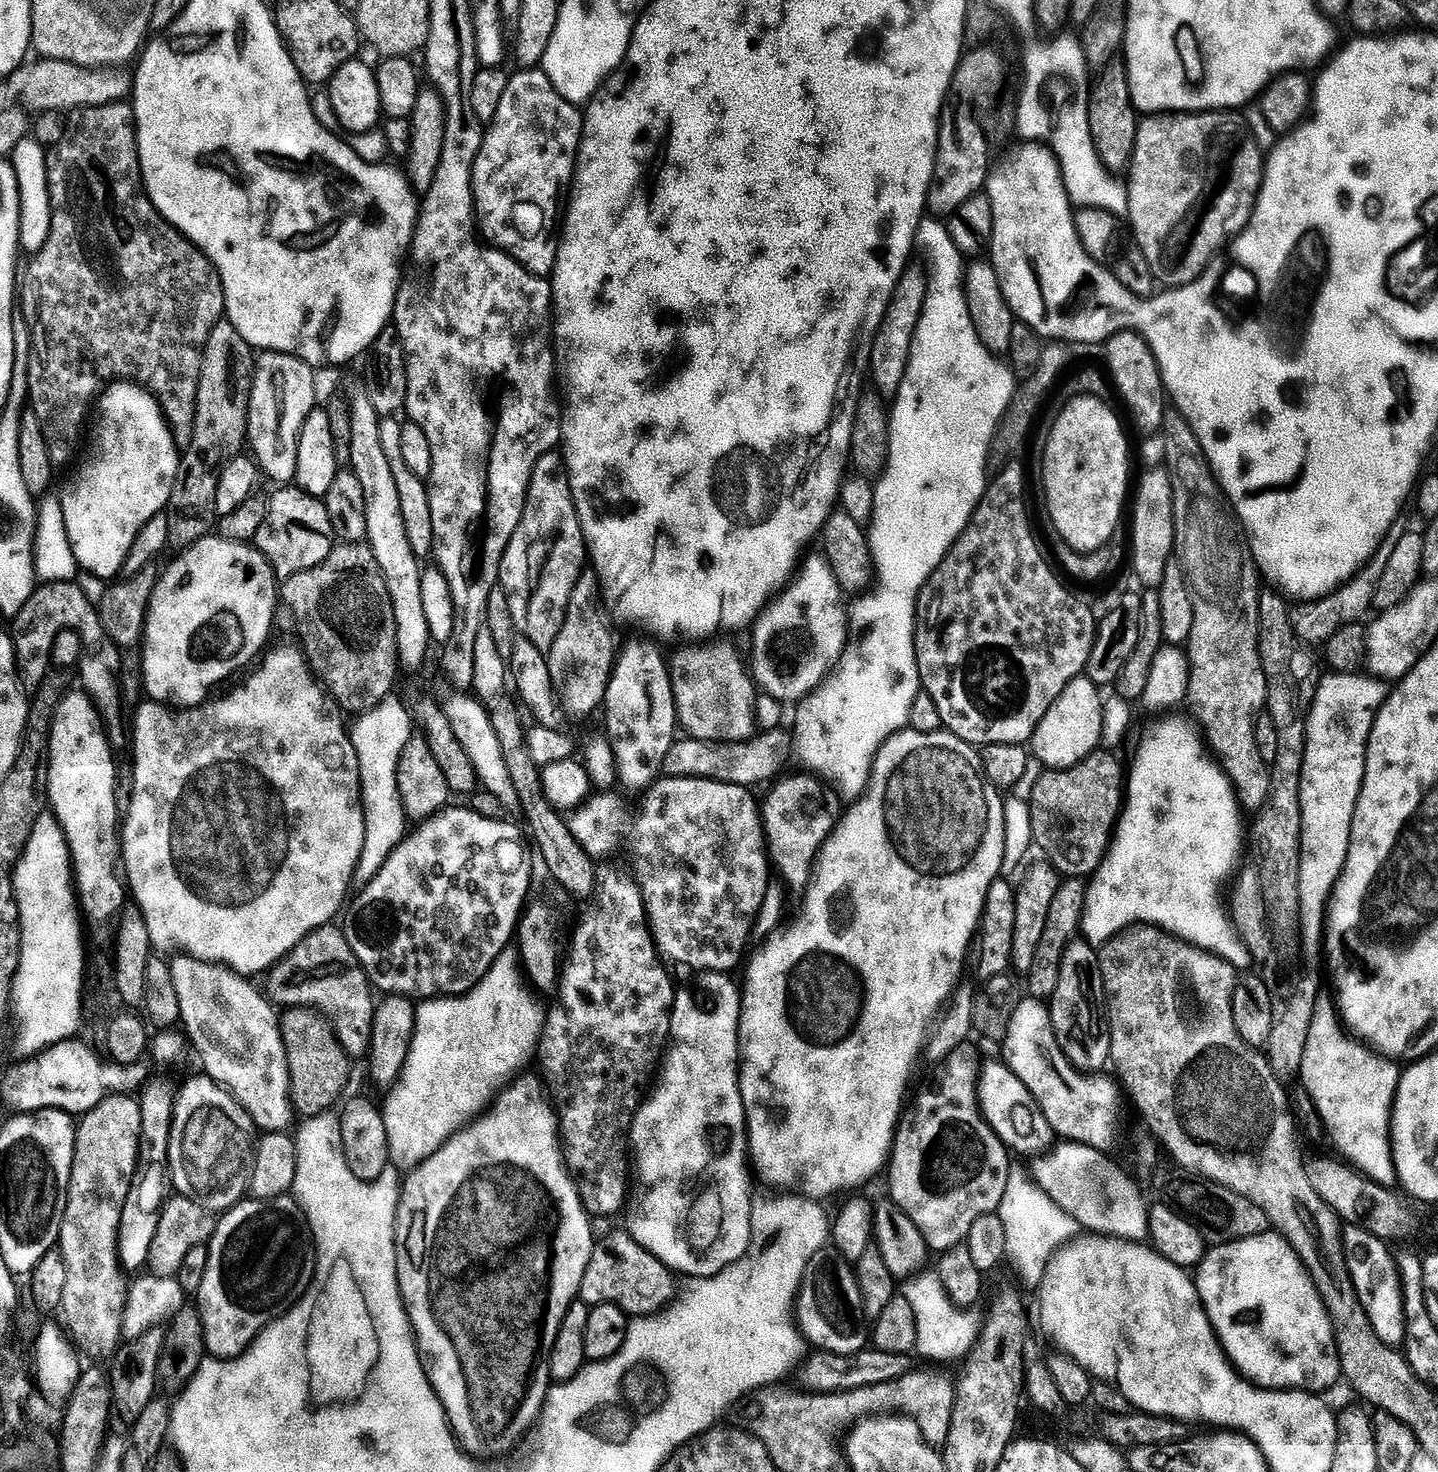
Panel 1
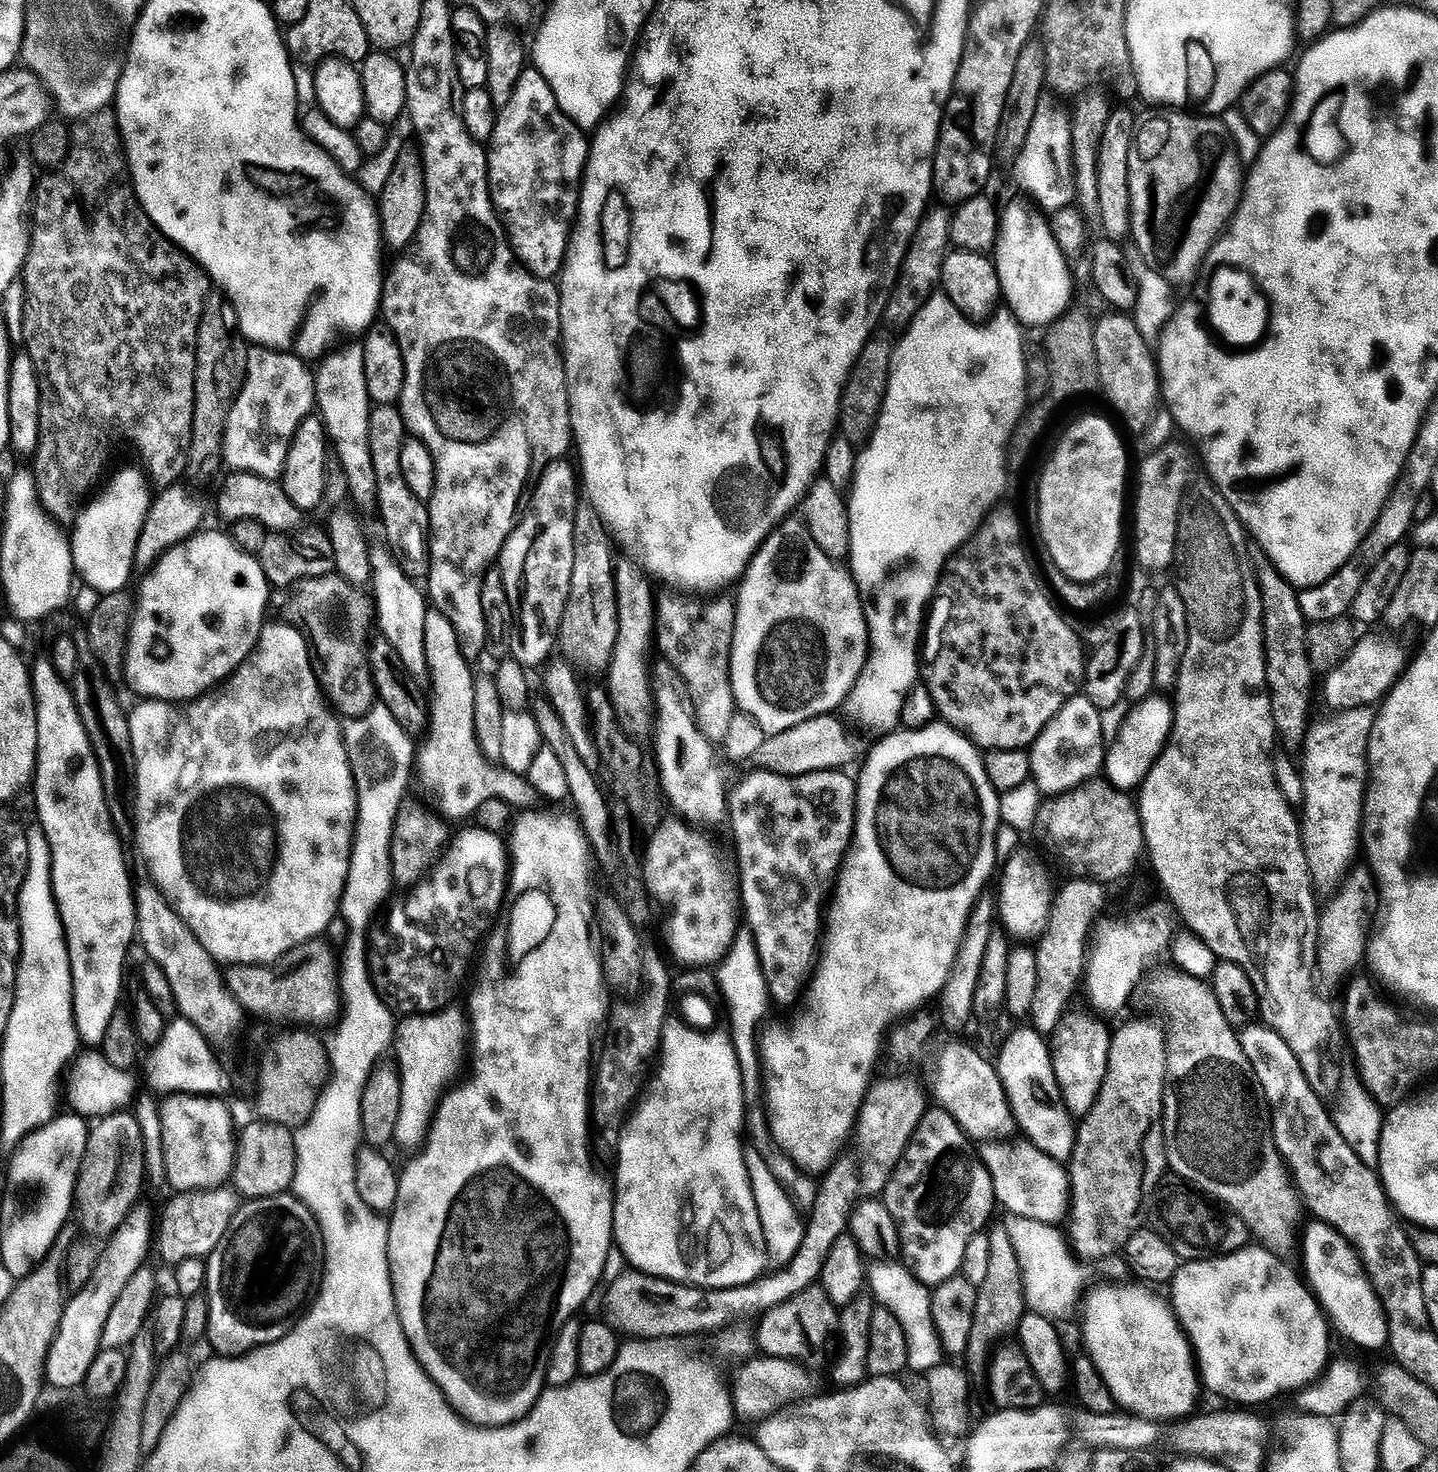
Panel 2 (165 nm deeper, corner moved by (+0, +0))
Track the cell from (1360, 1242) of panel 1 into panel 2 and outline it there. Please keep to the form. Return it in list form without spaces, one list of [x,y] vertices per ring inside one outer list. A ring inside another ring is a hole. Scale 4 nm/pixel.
[[[1312,1222],[1304,1232],[1304,1272],[1306,1283],[1321,1309],[1336,1328],[1352,1344],[1376,1352],[1390,1344],[1390,1317],[1384,1312],[1380,1297],[1364,1270],[1364,1261],[1353,1244],[1340,1233],[1339,1227]]]

